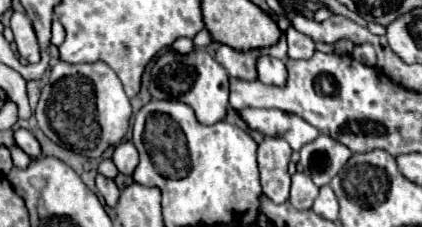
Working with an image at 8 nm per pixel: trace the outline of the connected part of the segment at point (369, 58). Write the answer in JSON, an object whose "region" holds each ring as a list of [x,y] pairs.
{"region":[[[356,45],[352,51],[354,59],[360,59],[360,63],[368,63],[368,67],[376,67],[376,53],[372,45]]]}

